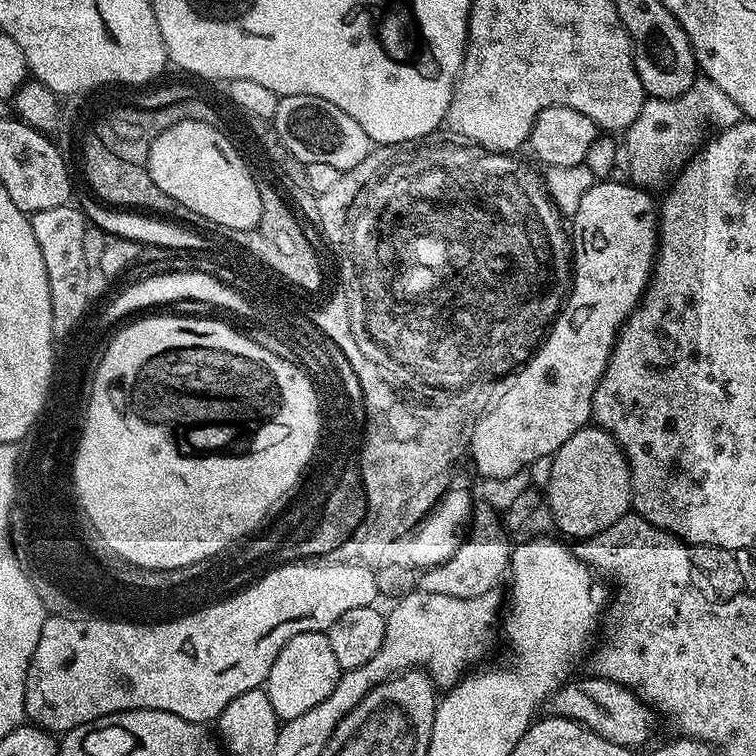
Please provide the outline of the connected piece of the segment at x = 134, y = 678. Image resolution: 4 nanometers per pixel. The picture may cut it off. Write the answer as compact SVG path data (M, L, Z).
M293 562L281 564L265 571L259 579L239 589L235 594L195 609L195 611L190 612L187 620L180 620L180 624L164 624L164 628L124 628L124 624L94 624L88 618L78 620L75 615L48 616L42 626L38 646L30 658L30 666L26 674L24 715L37 728L47 728L53 734L69 732L78 726L89 724L115 712L129 712L139 708L178 714L178 718L186 718L195 724L207 725L208 720L219 721L222 710L226 710L226 706L230 706L230 702L234 702L234 698L238 698L238 694L246 694L250 690L261 687L267 681L270 666L274 666L274 658L278 658L278 650L282 650L282 646L286 646L286 642L290 642L290 638L294 638L294 634L327 632L330 626L334 626L334 622L338 622L338 618L342 618L342 614L346 614L350 610L358 610L358 606L375 605L377 603L376 592L378 593L378 576L369 565Z

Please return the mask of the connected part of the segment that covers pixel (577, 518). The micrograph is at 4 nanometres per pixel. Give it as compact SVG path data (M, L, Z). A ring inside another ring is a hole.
M585 426L579 428L557 452L553 452L550 466L550 482L546 489L546 508L552 511L552 520L561 537L573 536L573 541L579 542L596 536L606 526L614 526L618 518L629 515L632 508L632 479L628 469L628 459L618 442L606 429L599 426Z

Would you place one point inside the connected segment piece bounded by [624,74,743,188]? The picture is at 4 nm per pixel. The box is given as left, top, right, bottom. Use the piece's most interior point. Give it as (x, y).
(666, 132)

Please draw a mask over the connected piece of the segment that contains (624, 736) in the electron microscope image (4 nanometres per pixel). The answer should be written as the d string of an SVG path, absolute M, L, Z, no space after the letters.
M591 674L585 676L585 680L572 678L562 684L559 691L548 697L546 701L547 711L553 716L561 716L562 718L568 718L574 722L578 722L583 728L589 728L594 734L606 738L606 742L614 742L623 748L639 749L639 744L646 743L652 736L653 709L649 708L644 701L640 700L634 692L618 682L602 680L600 677Z

